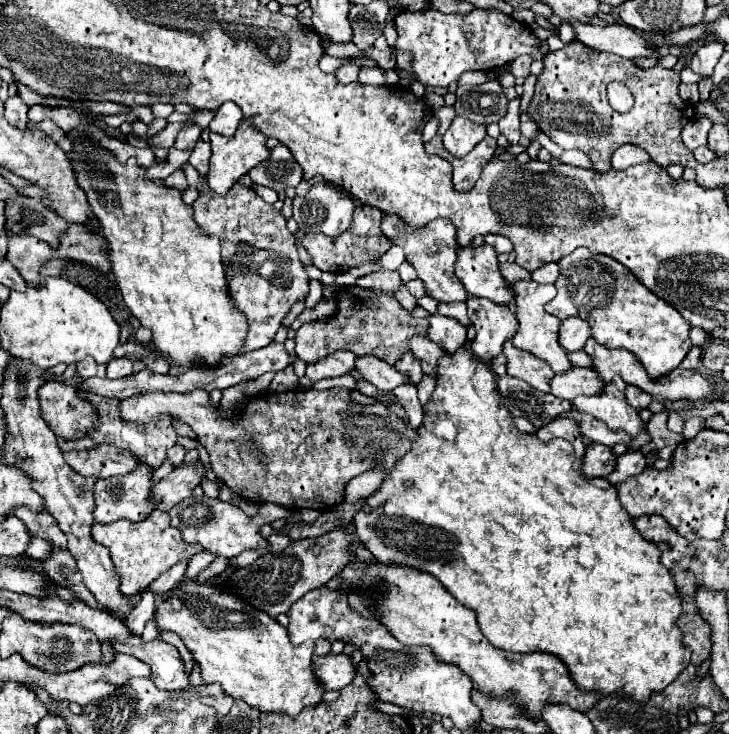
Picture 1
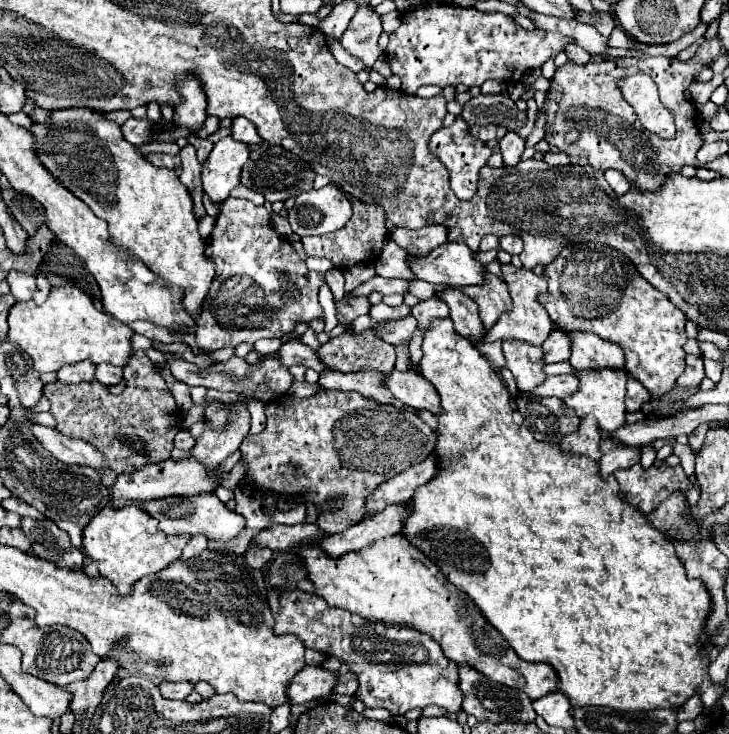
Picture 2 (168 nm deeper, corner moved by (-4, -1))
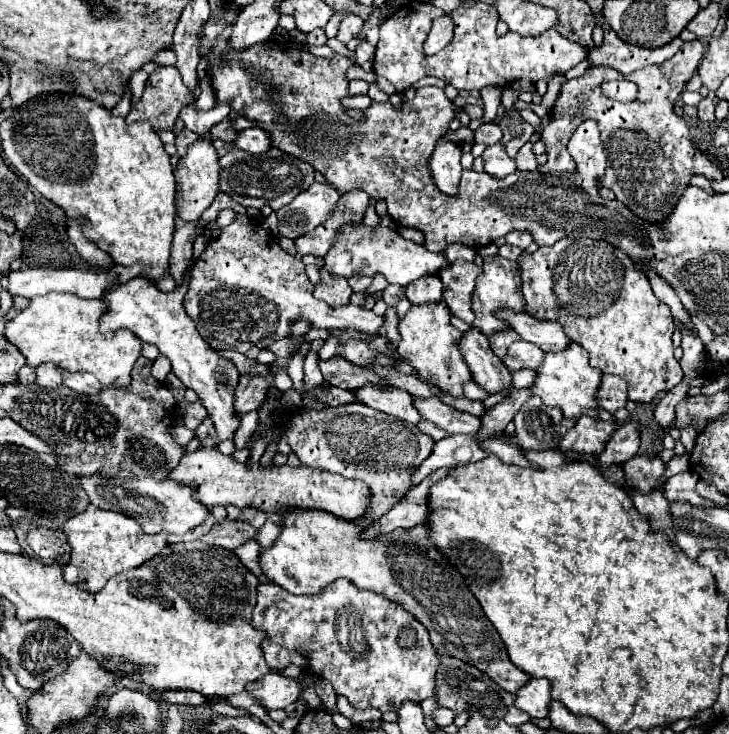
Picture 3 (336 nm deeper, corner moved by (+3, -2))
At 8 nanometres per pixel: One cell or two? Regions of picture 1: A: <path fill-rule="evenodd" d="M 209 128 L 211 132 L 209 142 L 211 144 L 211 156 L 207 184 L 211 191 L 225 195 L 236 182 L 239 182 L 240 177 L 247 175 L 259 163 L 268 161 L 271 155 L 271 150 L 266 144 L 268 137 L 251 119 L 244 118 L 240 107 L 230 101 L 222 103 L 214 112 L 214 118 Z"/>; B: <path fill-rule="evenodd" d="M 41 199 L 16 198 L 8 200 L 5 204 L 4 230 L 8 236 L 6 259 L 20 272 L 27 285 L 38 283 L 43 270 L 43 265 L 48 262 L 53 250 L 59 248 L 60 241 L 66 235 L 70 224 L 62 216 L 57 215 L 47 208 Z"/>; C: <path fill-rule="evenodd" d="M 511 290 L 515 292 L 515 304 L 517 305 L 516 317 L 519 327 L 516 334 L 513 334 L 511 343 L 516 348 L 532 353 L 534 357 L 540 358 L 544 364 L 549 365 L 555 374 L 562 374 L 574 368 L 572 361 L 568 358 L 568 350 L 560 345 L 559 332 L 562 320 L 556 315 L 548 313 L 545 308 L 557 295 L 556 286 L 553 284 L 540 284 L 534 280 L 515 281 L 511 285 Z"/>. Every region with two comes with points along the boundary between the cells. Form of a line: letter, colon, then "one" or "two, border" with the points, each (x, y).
A: two, border (243, 117), (231, 136), (226, 136), (219, 132), (211, 132)
B: two, border (8, 236), (26, 233), (45, 240), (54, 248)
C: one

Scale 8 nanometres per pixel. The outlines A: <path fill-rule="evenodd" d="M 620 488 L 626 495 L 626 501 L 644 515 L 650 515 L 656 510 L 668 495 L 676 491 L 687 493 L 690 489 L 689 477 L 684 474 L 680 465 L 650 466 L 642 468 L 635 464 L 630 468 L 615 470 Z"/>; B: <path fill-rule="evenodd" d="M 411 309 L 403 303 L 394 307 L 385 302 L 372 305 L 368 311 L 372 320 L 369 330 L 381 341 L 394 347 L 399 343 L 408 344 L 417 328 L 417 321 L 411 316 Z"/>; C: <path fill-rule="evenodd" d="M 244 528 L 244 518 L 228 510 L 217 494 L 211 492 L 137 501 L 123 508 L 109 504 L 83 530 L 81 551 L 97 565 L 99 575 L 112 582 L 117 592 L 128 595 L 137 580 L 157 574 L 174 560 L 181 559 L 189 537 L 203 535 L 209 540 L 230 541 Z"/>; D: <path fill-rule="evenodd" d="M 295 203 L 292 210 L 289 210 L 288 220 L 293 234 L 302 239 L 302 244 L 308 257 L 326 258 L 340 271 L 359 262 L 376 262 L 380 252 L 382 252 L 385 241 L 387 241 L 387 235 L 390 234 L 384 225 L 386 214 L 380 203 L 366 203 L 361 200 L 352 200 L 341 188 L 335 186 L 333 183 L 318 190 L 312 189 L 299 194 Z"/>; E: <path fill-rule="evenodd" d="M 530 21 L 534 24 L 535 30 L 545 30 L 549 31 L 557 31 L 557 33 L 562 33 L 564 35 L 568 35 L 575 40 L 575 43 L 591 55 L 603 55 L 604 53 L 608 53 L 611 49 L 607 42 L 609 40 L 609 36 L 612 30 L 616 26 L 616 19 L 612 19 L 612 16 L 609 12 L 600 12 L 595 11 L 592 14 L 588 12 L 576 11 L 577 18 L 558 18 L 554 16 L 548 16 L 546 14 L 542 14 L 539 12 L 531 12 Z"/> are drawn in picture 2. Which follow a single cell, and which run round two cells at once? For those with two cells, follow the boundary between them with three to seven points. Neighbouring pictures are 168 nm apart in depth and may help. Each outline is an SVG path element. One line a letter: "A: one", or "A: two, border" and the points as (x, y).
A: one
B: two, border (410, 315), (407, 314), (404, 317), (383, 321), (372, 321)
C: two, border (133, 505), (149, 513), (156, 520), (157, 527), (165, 534), (185, 534), (188, 537)
D: two, border (352, 200), (352, 213), (338, 229), (301, 238)
E: two, border (576, 18), (591, 25), (607, 37)

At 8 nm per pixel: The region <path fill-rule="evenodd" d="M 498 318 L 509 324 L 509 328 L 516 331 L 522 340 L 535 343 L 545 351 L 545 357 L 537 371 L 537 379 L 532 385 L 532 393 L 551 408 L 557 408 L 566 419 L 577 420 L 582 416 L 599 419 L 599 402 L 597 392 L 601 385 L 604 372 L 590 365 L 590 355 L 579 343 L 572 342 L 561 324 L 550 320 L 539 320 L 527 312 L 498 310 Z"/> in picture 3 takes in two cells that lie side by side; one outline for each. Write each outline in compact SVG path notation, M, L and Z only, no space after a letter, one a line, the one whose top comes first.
M498 310L498 318L509 324L509 328L516 331L522 340L535 343L545 353L565 350L572 340L567 336L561 324L550 320L539 320L527 312Z
M571 342L569 347L559 352L545 353L537 371L537 379L532 385L532 393L551 408L557 408L566 419L577 420L582 416L599 419L597 392L604 372L590 365L590 355L579 343Z

